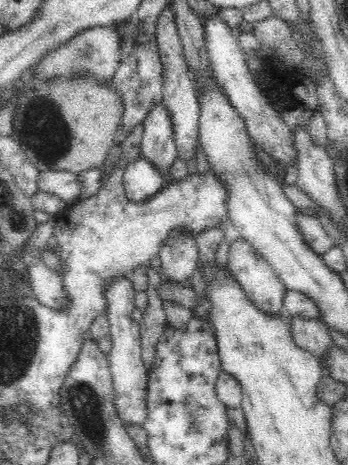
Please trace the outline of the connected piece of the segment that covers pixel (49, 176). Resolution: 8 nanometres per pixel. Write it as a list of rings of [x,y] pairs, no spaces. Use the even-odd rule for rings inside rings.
[[[45,170],[37,175],[37,189],[55,195],[68,203],[80,199],[81,185],[70,171]]]

